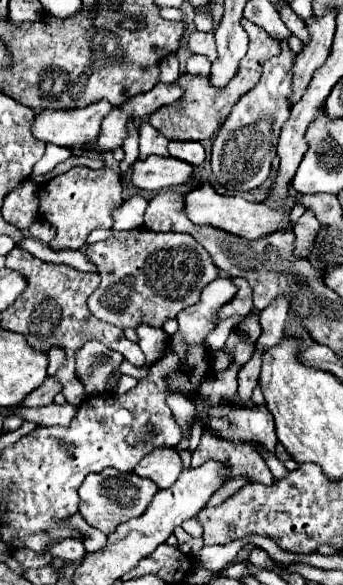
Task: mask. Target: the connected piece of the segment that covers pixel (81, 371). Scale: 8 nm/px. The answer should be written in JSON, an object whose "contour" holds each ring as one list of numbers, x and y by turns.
{"contour":[[91,340,75,354,77,360,77,376,85,386,89,396,103,394,109,378,117,374,121,362,125,360,119,352,109,350,105,344]]}

